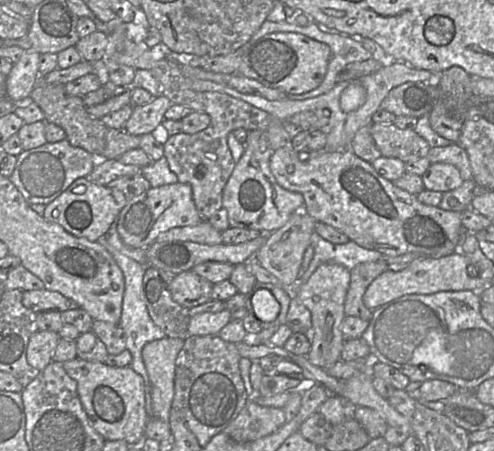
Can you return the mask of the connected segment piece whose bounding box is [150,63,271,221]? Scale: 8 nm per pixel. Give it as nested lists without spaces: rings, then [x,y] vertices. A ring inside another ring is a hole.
[[[176,63],[159,64],[158,67],[153,67],[150,69],[150,71],[153,74],[153,76],[156,78],[156,80],[159,82],[159,84],[161,85],[162,96],[167,97],[173,104],[189,107],[190,109],[192,109],[193,112],[203,112],[203,113],[206,113],[210,116],[210,119],[211,119],[210,124],[204,130],[199,131],[199,132],[194,133],[194,134],[187,134],[184,132],[174,134],[174,135],[170,136],[167,139],[167,141],[165,142],[165,144],[163,145],[164,146],[164,155],[163,156],[167,159],[170,170],[176,174],[179,183],[189,184],[191,186],[192,193],[193,193],[193,200],[194,200],[195,206],[197,208],[197,211],[198,211],[199,215],[201,216],[201,218],[203,219],[203,221],[208,221],[209,217],[211,217],[214,213],[216,213],[218,210],[220,210],[222,208],[222,206],[223,206],[223,203],[222,203],[223,190],[224,190],[231,174],[233,173],[235,166],[236,166],[236,162],[233,160],[231,151],[230,151],[230,149],[228,147],[228,143],[227,143],[227,137],[228,137],[229,133],[233,132],[234,130],[236,130],[238,128],[243,128],[247,131],[265,130],[271,122],[271,116],[266,111],[261,110],[259,108],[256,108],[256,107],[244,102],[243,100],[240,100],[238,98],[234,98],[234,97],[229,96],[227,94],[219,93],[219,92],[198,92],[196,90],[190,88],[190,86],[189,86],[190,80],[200,80],[200,79],[190,79],[190,78],[184,76],[180,71],[180,66]]]

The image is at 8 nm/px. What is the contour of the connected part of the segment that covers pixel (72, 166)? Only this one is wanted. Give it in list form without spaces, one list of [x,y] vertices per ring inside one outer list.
[[[68,140],[46,143],[40,147],[26,150],[17,156],[15,169],[9,180],[22,194],[29,205],[47,205],[66,191],[77,179],[87,177],[98,158],[80,147],[72,146]]]

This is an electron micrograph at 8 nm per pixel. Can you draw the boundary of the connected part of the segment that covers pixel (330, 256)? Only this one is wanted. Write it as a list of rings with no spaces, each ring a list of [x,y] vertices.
[[[315,232],[311,235],[311,246],[314,256],[308,269],[299,279],[299,284],[305,283],[322,263],[339,264],[350,271],[361,263],[376,262],[382,256],[379,251],[366,249],[352,240],[345,244],[333,244]]]

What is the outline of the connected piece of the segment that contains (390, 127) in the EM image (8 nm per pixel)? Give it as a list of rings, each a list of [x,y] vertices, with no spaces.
[[[393,123],[371,124],[371,135],[381,156],[398,158],[404,163],[426,157],[431,148],[428,142],[413,129],[400,129]]]

